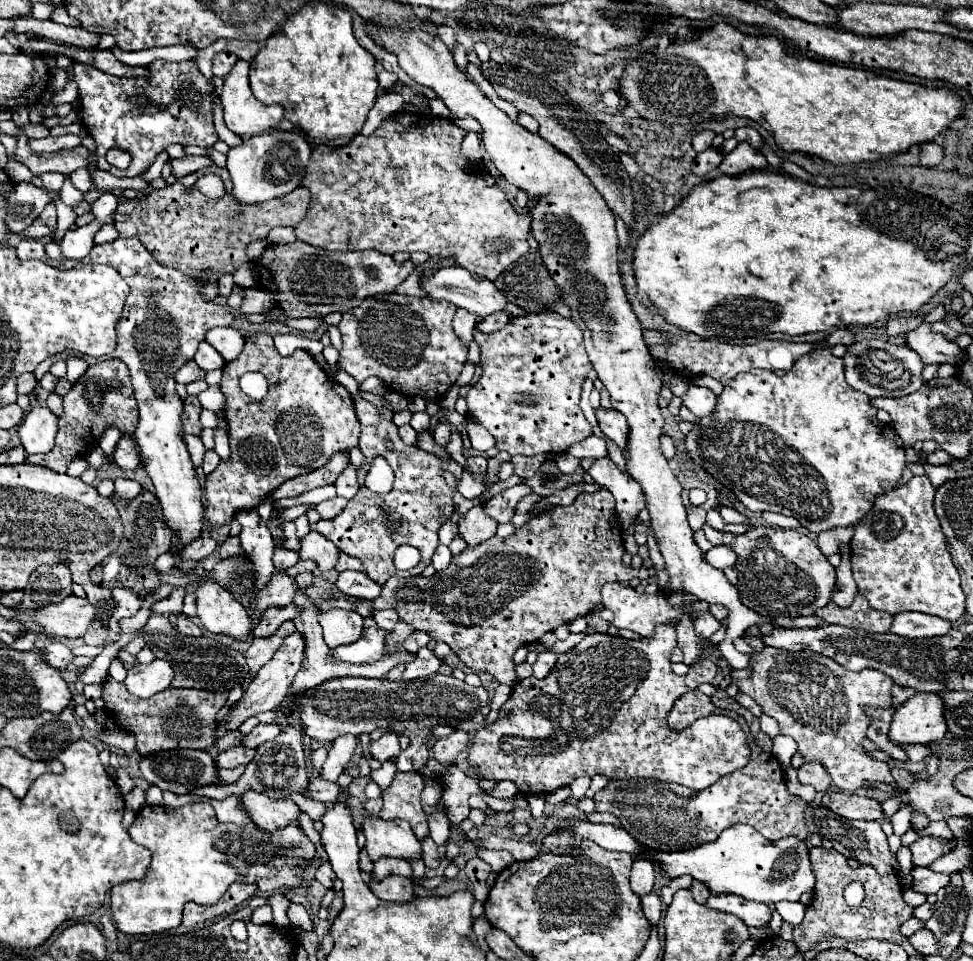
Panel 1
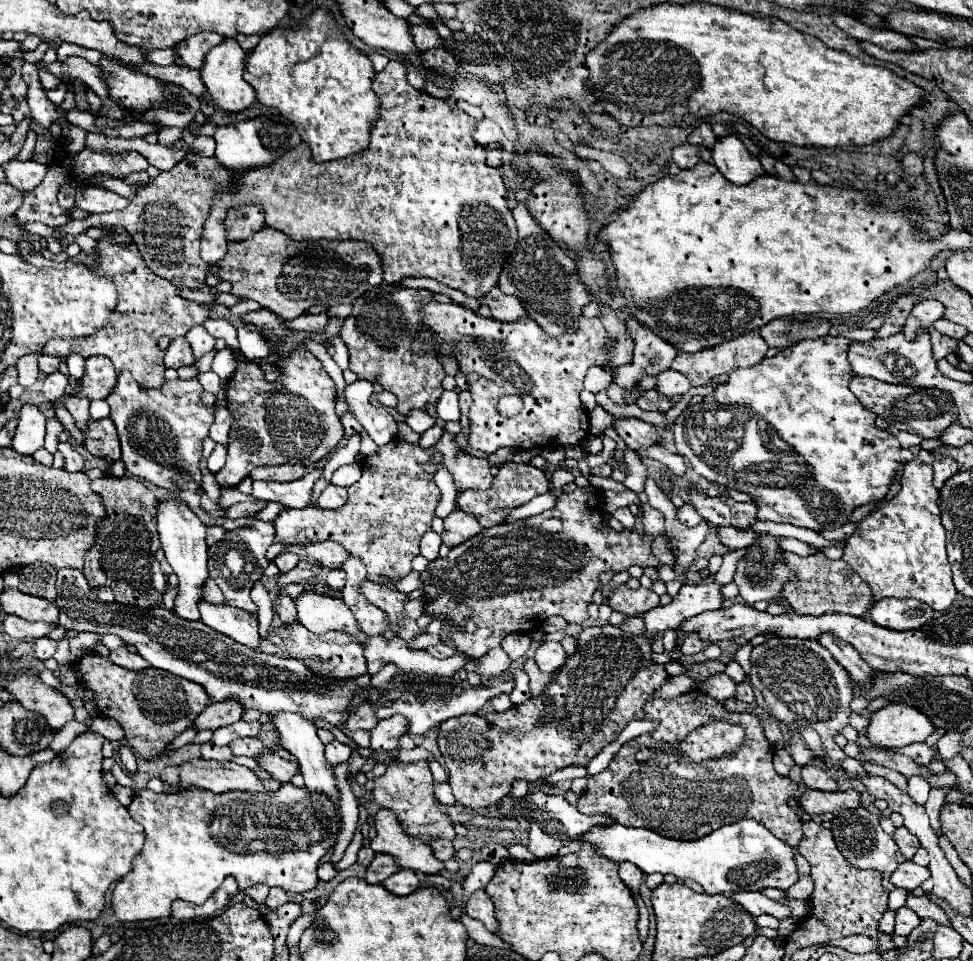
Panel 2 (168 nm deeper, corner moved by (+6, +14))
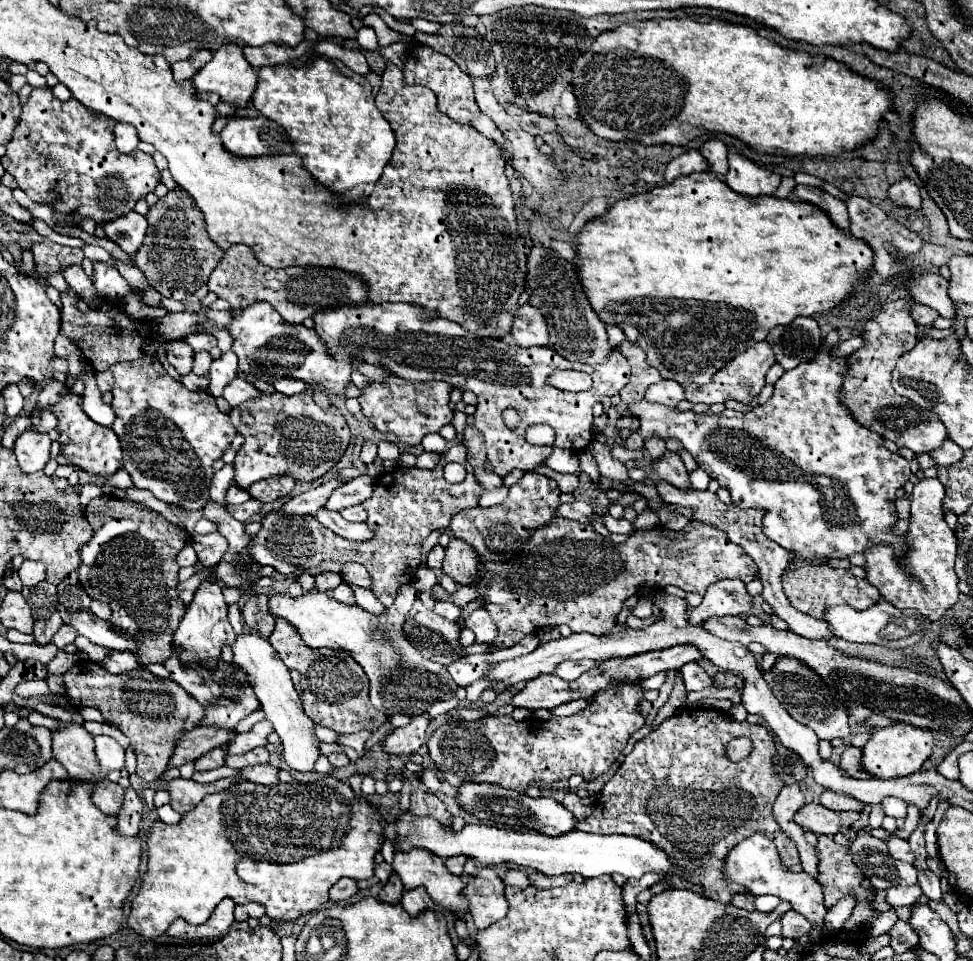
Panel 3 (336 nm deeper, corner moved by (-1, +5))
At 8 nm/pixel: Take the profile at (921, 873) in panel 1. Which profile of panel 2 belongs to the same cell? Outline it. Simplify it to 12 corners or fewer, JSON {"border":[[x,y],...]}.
{"border":[[907,859],[891,875],[895,887],[913,891],[929,877],[929,867]]}

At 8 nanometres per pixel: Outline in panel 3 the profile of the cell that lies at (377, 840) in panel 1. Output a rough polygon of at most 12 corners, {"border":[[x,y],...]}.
{"border":[[428,850],[396,854],[392,868],[406,890],[424,886],[458,918],[466,884]]}

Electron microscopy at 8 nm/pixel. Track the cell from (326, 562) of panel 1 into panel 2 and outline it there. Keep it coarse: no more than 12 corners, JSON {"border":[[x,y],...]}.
{"border":[[335,541],[301,545],[301,553],[329,569],[339,569],[347,551]]}

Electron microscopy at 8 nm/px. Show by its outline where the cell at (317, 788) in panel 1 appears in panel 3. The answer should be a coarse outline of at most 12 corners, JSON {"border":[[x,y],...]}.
{"border":[[256,764],[240,772],[242,780],[276,784],[276,768]]}

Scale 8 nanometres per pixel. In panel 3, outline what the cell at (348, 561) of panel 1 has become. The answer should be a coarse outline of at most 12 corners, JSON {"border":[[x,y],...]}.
{"border":[[276,620],[274,650],[300,672],[314,724],[376,732],[368,678],[344,650],[304,648]]}

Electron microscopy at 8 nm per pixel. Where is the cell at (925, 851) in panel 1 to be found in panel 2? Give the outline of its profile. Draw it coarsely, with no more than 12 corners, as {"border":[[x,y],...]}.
{"border":[[899,827],[893,839],[907,859],[919,849],[919,841],[909,829]]}

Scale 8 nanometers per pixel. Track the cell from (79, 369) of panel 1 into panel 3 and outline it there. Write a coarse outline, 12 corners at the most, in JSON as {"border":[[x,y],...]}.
{"border":[[94,372],[82,376],[84,412],[100,426],[112,426],[114,410],[102,402]]}

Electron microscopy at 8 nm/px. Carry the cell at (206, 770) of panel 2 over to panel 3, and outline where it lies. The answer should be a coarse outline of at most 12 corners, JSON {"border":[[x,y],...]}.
{"border":[[184,778],[170,780],[170,806],[186,814],[204,796],[222,792],[234,778],[198,784]]}

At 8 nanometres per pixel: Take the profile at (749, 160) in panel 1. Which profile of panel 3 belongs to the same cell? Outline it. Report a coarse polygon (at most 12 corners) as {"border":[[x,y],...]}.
{"border":[[728,154],[724,182],[744,196],[772,196],[780,174]]}

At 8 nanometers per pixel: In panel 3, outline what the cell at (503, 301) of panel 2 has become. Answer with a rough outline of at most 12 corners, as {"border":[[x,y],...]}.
{"border":[[530,304],[514,314],[512,336],[522,348],[548,346],[542,312]]}

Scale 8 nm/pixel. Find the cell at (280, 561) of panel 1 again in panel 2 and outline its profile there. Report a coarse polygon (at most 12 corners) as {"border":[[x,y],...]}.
{"border":[[279,553],[273,559],[281,571],[293,569],[299,561],[295,553]]}

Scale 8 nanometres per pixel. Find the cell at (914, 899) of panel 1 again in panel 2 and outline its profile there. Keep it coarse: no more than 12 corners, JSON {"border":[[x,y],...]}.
{"border":[[895,887],[889,893],[889,909],[901,909],[909,891]]}

